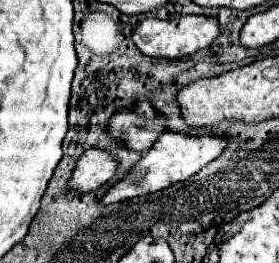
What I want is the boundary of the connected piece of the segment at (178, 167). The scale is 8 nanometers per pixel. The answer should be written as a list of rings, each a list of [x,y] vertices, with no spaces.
[[[162,133],[156,143],[152,145],[150,151],[146,151],[142,155],[142,159],[130,169],[130,173],[120,179],[118,183],[114,183],[100,199],[102,205],[110,205],[110,203],[118,203],[118,201],[126,201],[132,197],[140,197],[140,195],[150,195],[156,191],[162,191],[178,181],[186,181],[190,179],[194,173],[198,173],[204,165],[208,165],[210,161],[214,161],[226,147],[226,139],[224,137],[190,137],[190,135],[182,135],[182,133]]]

